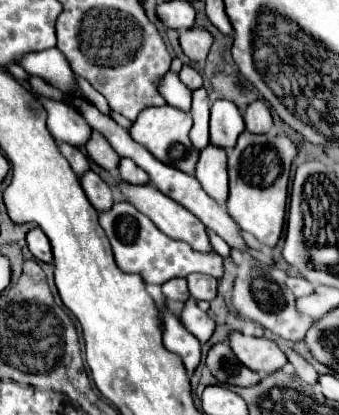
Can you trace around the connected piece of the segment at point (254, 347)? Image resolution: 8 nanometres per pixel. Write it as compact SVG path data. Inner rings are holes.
M231 333L229 335L229 345L237 359L249 367L255 373L275 373L285 367L287 357L285 353L269 339L265 337L247 337L243 333Z

